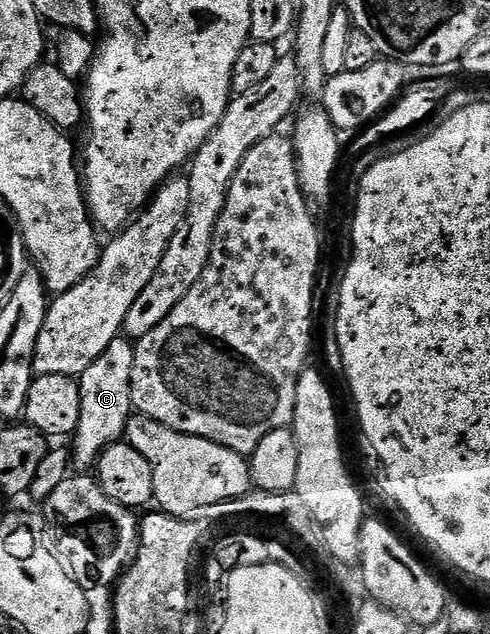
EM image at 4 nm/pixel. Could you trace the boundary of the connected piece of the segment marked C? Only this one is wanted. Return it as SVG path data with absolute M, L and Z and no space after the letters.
M119 336L84 372L79 374L82 416L78 416L78 428L70 438L70 443L72 442L70 462L77 471L91 471L100 461L102 452L127 435L128 420L134 414L132 369L135 355L135 345L127 337Z

